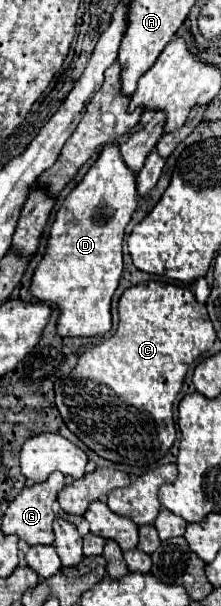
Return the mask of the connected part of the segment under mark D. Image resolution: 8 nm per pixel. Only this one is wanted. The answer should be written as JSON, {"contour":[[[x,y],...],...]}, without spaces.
{"contour":[[[108,145],[86,177],[72,189],[50,229],[46,255],[38,263],[30,293],[60,307],[58,333],[96,337],[112,327],[110,303],[122,277],[122,237],[138,203],[136,173],[126,167],[120,147]]]}

